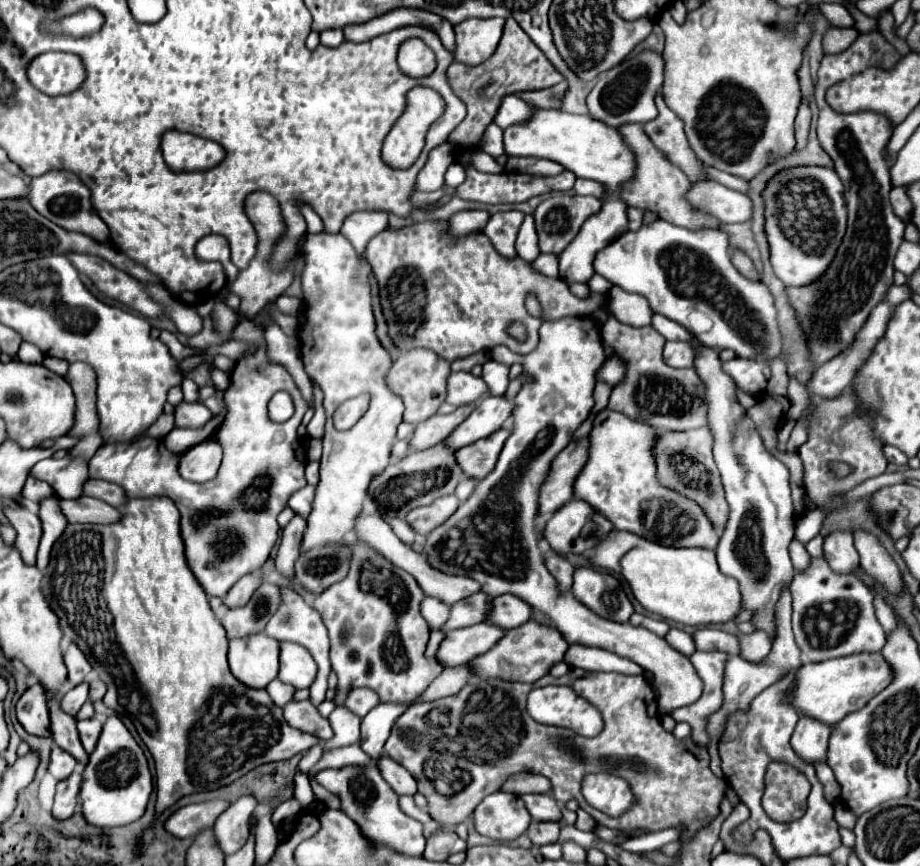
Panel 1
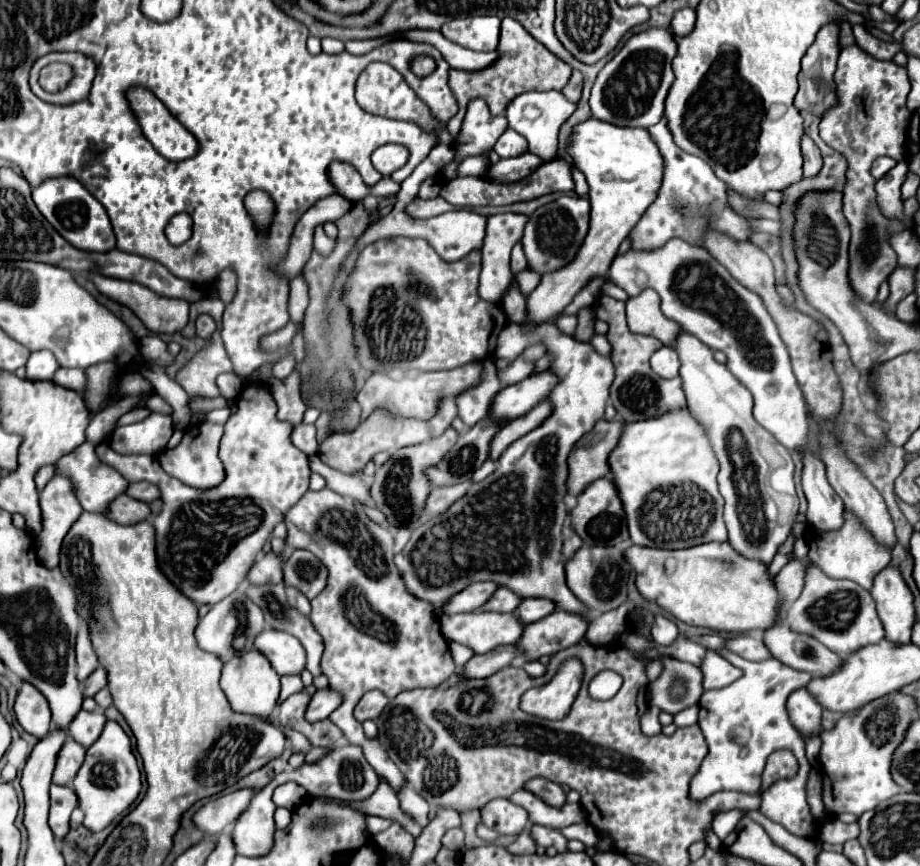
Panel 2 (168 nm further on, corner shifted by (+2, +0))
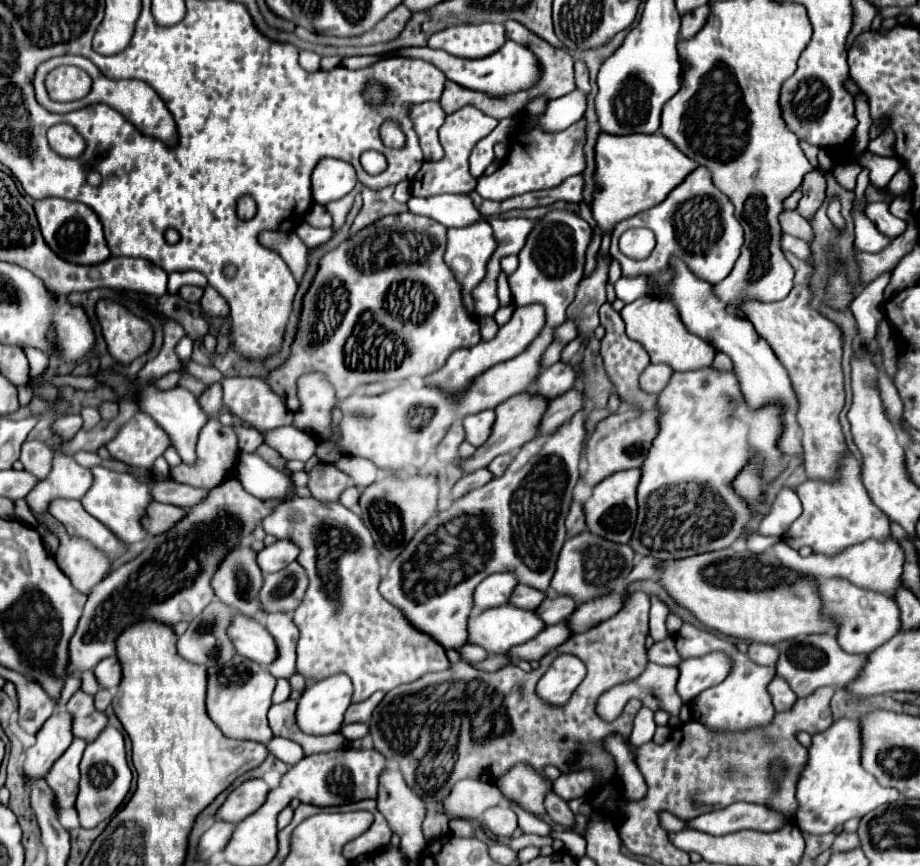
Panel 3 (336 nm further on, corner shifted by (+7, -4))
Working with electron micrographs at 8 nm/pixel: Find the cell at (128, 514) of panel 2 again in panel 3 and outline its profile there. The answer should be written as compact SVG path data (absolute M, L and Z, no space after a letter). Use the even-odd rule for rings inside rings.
M150 503L146 513L142 515L142 527L146 529L146 533L158 535L170 529L170 525L174 525L174 521L178 521L178 517L182 517L184 509L178 509L174 505L164 505L164 503Z

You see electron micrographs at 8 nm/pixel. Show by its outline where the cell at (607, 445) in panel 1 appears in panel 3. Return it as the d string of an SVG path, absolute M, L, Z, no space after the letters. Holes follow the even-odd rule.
M712 367L674 373L666 391L660 393L658 405L658 435L654 437L646 459L640 465L638 483L638 517L630 547L638 555L648 555L654 559L680 559L706 551L718 551L730 547L740 535L742 525L750 521L750 511L734 493L731 483L742 463L748 461L752 451L760 451L766 457L764 485L774 479L782 469L782 455L776 449L776 439L780 433L782 409L776 405L752 411L742 401L738 379L732 371L716 371Z

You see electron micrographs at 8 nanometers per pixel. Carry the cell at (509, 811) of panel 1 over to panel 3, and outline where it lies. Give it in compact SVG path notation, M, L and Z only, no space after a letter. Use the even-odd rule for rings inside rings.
M496 805L490 807L488 811L484 811L482 815L482 823L486 825L486 829L490 829L496 837L512 837L514 829L518 827L516 823L516 813L508 807L508 805Z

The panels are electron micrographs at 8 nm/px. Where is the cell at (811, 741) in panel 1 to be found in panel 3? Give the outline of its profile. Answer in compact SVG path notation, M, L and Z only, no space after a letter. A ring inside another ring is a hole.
M774 677L774 681L770 683L768 691L772 695L772 703L774 703L774 707L776 707L778 713L792 709L794 701L798 699L796 693L790 689L790 685L782 677Z

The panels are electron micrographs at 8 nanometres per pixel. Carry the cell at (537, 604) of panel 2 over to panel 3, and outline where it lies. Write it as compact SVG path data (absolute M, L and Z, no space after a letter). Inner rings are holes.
M552 595L542 601L542 605L536 609L536 615L546 623L546 625L556 625L566 621L566 617L576 609L576 603L570 601L570 597L560 597Z

